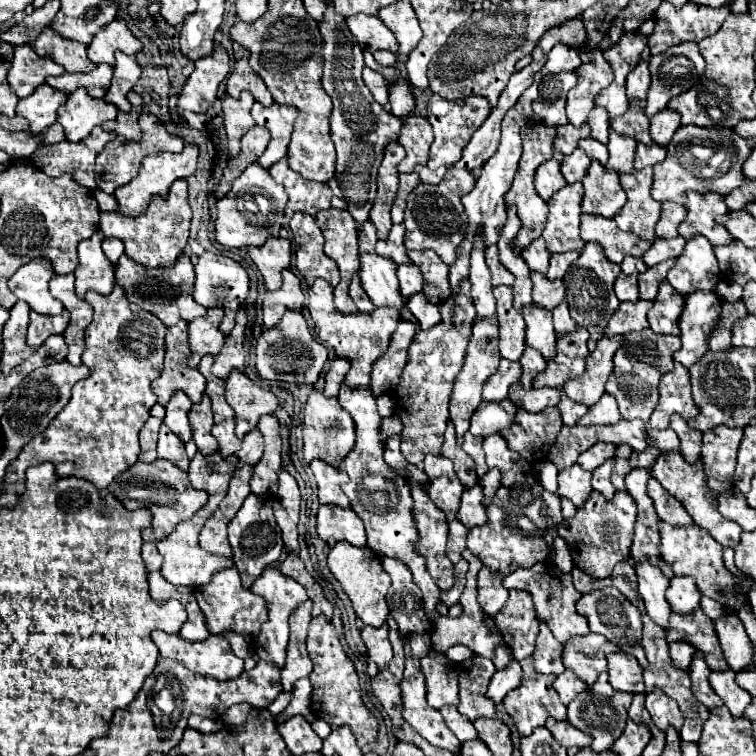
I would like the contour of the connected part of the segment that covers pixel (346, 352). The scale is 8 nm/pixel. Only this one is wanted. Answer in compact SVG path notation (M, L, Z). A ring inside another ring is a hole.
M315 280L313 286L309 288L309 300L307 300L307 310L315 322L317 336L323 344L331 346L337 356L345 356L351 362L351 370L345 376L347 386L369 386L369 374L373 362L387 352L391 334L395 332L395 326L399 324L399 318L395 318L395 310L387 308L375 308L373 312L355 312L355 314L341 314L335 304L333 304L333 288L329 282Z

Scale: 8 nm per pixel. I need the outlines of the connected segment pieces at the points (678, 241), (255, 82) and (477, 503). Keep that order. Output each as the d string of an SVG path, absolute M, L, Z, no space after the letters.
M677 236L673 240L661 240L661 238L657 238L655 246L651 246L651 250L647 250L647 254L643 256L643 262L647 266L655 266L655 264L659 264L663 260L677 258L681 254L683 246L685 246L685 238L681 238L681 236Z
M237 60L233 66L233 72L227 80L227 94L233 98L239 98L239 94L243 90L249 90L253 94L253 98L263 104L263 106L271 106L273 98L267 90L267 86L261 82L261 78L257 74L253 74L253 70L249 68L249 64L245 60Z
M475 484L475 488L463 492L457 518L465 528L483 526L487 522L487 514L485 514L485 506L483 506L483 490L479 488L479 484Z

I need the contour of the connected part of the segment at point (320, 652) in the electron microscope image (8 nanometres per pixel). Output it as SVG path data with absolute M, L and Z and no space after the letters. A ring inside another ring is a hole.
M323 616L313 618L309 624L307 652L309 652L309 658L313 660L313 672L311 672L309 680L313 684L315 716L329 722L331 728L339 728L343 724L351 726L359 748L367 748L377 738L377 718L365 708L365 704L361 700L359 678L353 668L353 662L343 652L343 646L339 644L333 624L327 622Z

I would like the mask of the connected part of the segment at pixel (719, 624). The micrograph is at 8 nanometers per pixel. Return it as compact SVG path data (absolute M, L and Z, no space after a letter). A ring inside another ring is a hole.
M725 612L721 618L717 618L715 632L723 650L723 658L731 670L739 672L745 666L753 664L751 640L735 612Z

